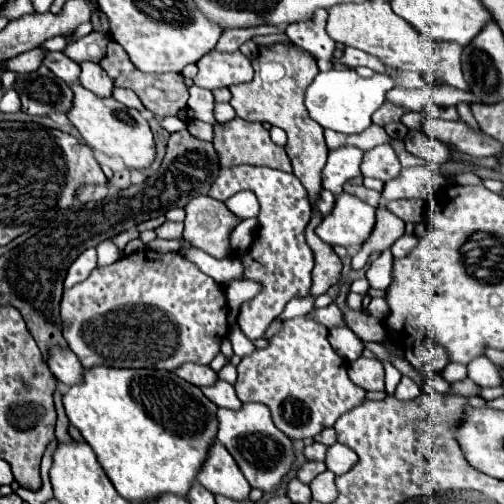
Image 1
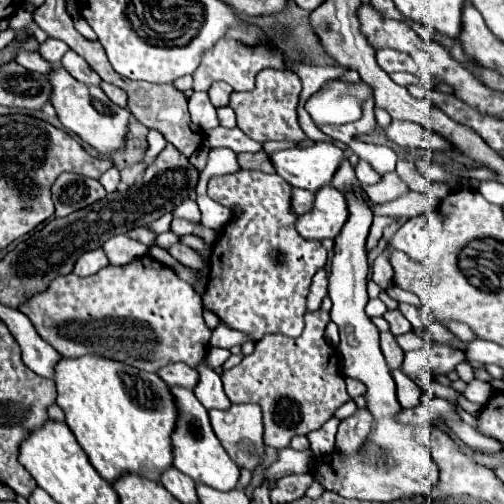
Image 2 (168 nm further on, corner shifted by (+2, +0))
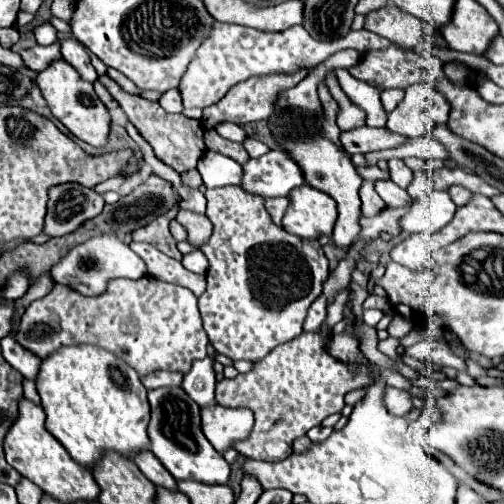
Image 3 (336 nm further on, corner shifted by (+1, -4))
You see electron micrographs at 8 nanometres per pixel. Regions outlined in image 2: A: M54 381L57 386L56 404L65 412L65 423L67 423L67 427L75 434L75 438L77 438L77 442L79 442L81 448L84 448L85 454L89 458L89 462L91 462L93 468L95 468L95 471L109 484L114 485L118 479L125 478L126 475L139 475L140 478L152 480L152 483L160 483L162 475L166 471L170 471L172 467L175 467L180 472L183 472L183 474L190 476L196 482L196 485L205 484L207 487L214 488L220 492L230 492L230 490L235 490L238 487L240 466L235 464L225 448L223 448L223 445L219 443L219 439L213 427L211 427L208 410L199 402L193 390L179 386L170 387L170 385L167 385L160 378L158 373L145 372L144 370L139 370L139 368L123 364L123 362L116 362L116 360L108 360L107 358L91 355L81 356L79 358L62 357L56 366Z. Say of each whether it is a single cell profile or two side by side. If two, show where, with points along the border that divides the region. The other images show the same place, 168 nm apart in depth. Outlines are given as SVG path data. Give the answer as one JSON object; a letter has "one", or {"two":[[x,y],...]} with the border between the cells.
{"A":{"two":[[171,387],[174,401],[179,410],[177,426],[172,437],[174,466]]}}

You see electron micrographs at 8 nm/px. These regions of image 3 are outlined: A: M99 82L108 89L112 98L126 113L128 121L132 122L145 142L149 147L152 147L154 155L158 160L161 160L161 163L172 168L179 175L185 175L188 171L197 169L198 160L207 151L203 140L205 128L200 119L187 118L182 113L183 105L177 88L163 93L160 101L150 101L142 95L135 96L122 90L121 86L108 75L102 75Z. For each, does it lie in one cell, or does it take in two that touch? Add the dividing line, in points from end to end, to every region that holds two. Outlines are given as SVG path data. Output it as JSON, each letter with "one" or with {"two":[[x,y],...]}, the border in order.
{"A":{"two":[[159,101],[159,105],[166,111],[181,113]]}}

